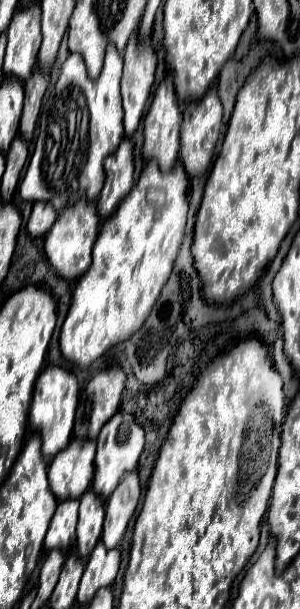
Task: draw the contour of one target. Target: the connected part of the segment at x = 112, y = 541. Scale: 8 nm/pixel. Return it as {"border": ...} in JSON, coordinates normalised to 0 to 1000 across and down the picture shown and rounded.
{"border":[[[457,772],[423,775],[423,782],[410,782],[410,788],[390,795],[383,808],[353,823],[343,893],[357,900],[383,900],[403,890],[417,867],[457,834],[463,814],[470,814],[470,801],[463,801]]]}

